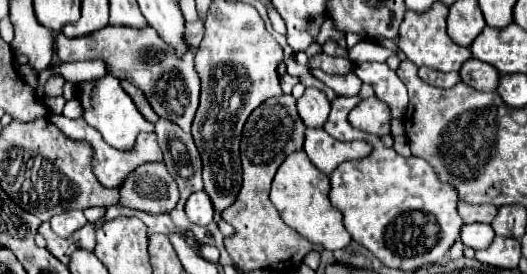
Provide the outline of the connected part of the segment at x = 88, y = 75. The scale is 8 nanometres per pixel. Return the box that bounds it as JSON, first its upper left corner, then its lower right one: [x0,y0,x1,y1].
[36,61,108,99]

